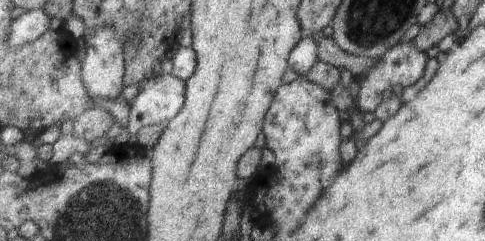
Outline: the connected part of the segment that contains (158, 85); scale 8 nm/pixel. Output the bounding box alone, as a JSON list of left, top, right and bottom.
[126,74,186,146]

